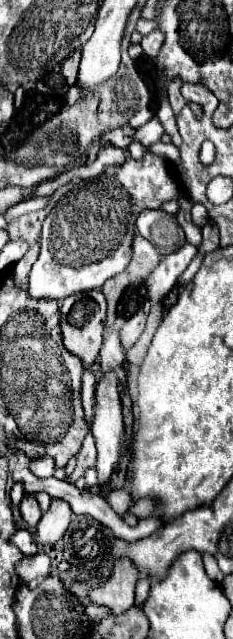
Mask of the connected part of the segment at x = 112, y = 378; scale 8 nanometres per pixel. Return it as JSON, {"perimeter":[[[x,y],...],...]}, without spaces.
{"perimeter":[[[107,372],[97,382],[97,396],[95,396],[95,416],[91,424],[91,432],[97,442],[97,478],[99,478],[99,490],[101,496],[107,498],[111,492],[111,474],[115,472],[115,466],[121,458],[121,440],[123,440],[123,414],[121,414],[121,398],[119,398],[119,376],[117,372]]]}

